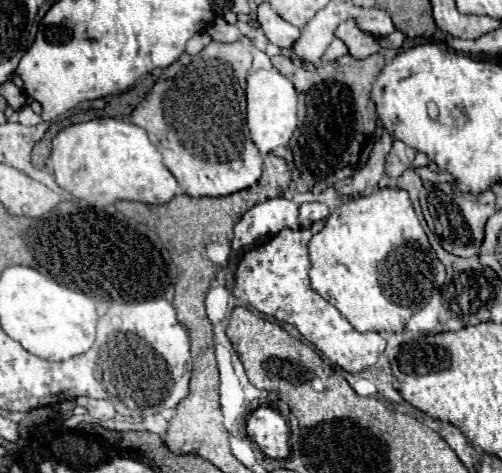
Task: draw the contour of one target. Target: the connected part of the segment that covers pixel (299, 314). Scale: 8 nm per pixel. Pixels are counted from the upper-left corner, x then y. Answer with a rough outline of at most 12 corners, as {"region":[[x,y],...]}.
{"region":[[323,222],[249,250],[233,294],[357,374],[385,338],[357,332],[309,286]]}

